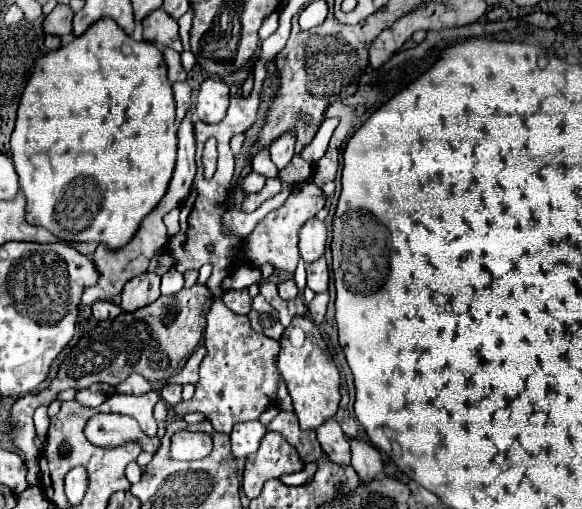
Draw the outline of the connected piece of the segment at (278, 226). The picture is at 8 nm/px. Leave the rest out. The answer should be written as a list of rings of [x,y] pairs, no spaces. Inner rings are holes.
[[[302,183],[302,185],[298,185],[296,193],[290,193],[290,197],[286,199],[286,203],[280,209],[270,211],[254,227],[254,231],[246,237],[244,251],[246,251],[248,263],[252,267],[260,267],[264,263],[270,263],[274,269],[284,269],[284,271],[294,273],[296,263],[300,259],[300,253],[298,253],[298,229],[304,225],[304,221],[308,221],[310,217],[314,217],[314,213],[324,207],[324,201],[326,201],[326,197],[322,197],[320,187],[316,187],[314,183]]]

